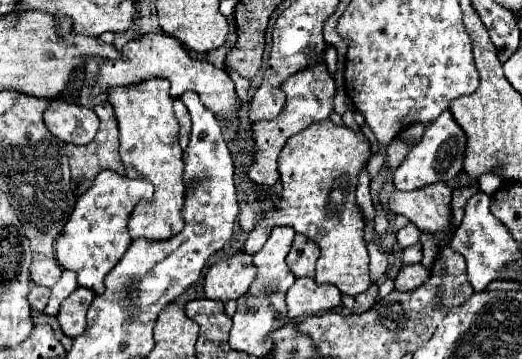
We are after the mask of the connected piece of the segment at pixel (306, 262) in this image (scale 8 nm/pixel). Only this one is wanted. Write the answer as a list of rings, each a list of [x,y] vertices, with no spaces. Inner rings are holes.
[[[296,235],[288,253],[288,267],[296,277],[314,277],[318,257],[320,249],[316,249],[316,243],[308,241],[304,235]]]

